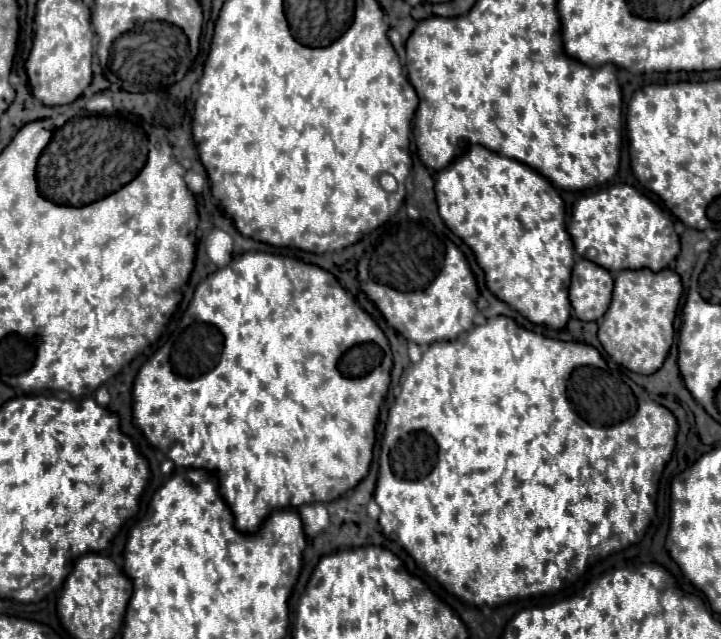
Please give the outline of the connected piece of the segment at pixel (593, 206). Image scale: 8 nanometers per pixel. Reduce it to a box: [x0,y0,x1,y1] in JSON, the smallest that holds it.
[567,185,679,273]

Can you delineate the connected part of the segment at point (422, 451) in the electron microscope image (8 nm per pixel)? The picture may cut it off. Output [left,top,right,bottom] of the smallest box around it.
[375,317,677,605]

